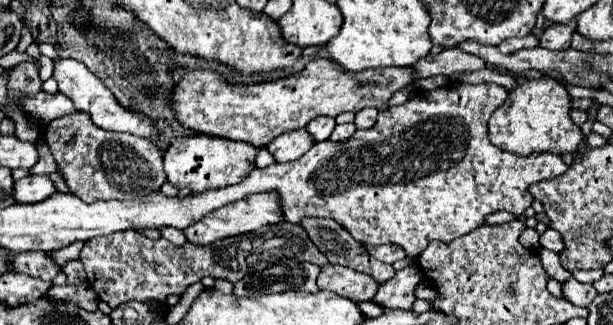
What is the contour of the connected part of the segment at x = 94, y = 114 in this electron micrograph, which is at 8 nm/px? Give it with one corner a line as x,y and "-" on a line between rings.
55,58
55,66
53,66
53,78
59,82
59,92
63,92
65,96
69,96
75,104
77,110
85,110
91,114
91,120
111,132
129,132
135,136
143,136
149,138
151,134
155,134
157,130
151,126
151,120
147,116
143,116
141,112
129,112
125,108
121,108
117,104
117,100
113,98
113,94
101,84
101,80
81,62
77,60
65,60
65,58

